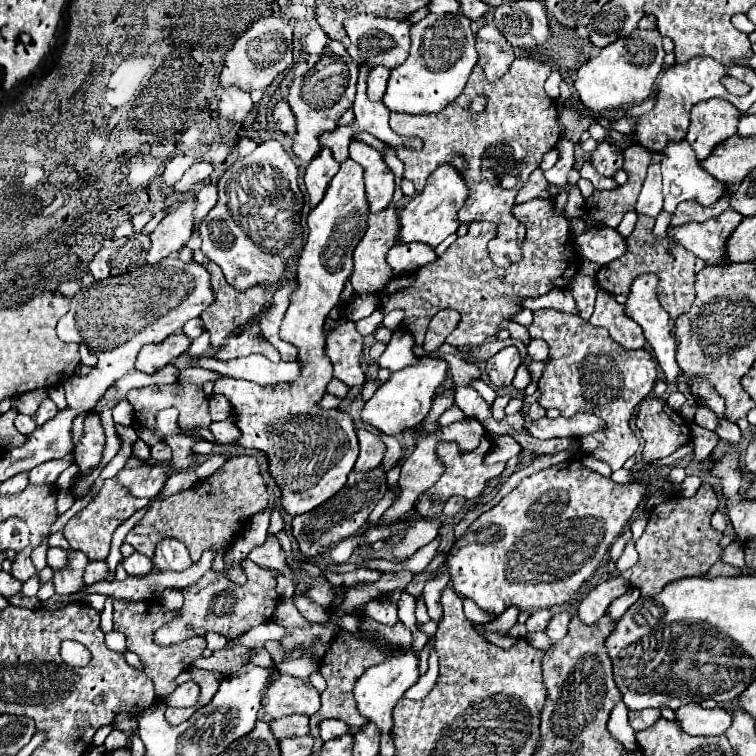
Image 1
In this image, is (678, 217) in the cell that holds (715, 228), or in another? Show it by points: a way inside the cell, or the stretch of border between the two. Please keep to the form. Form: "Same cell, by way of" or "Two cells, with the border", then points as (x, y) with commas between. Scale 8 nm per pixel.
Two cells, with the border (671, 226), (677, 227), (678, 225), (685, 225), (691, 222), (703, 223), (708, 221), (708, 219), (719, 217), (729, 208)

